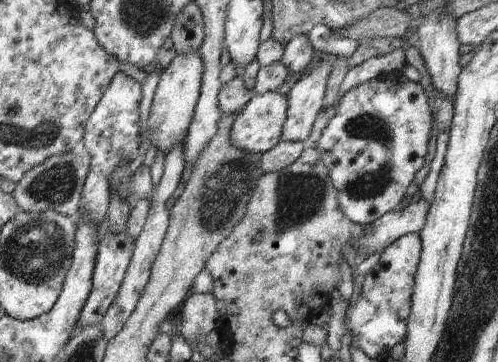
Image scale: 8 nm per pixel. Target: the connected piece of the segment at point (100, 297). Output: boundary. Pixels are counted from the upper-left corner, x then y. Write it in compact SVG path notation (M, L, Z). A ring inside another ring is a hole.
M125 230L116 234L112 234L109 231L104 234L97 248L96 264L92 277L93 287L84 303L81 315L79 316L78 326L100 324L108 307L112 304L112 301L120 290L121 282L124 280L125 272L129 267L134 249L135 240L128 238Z

